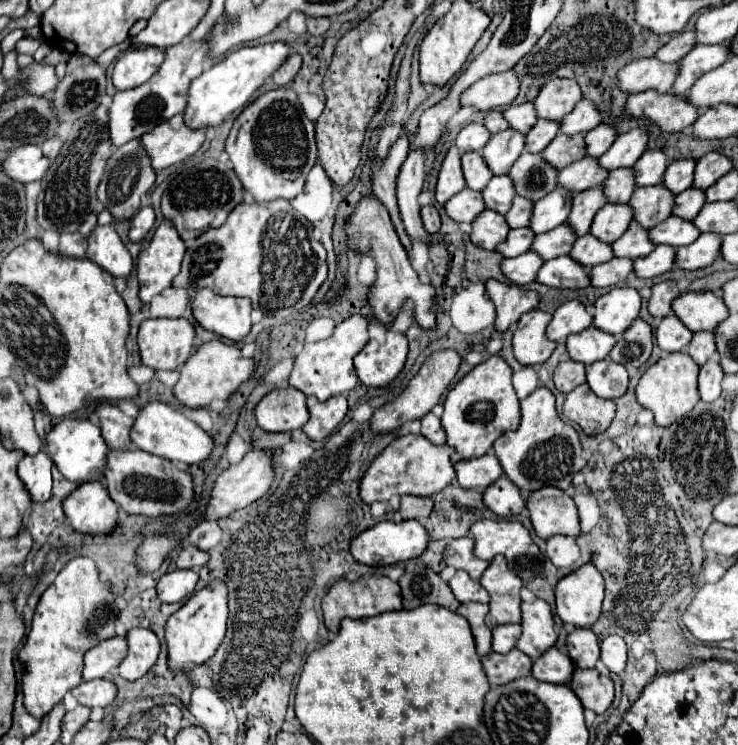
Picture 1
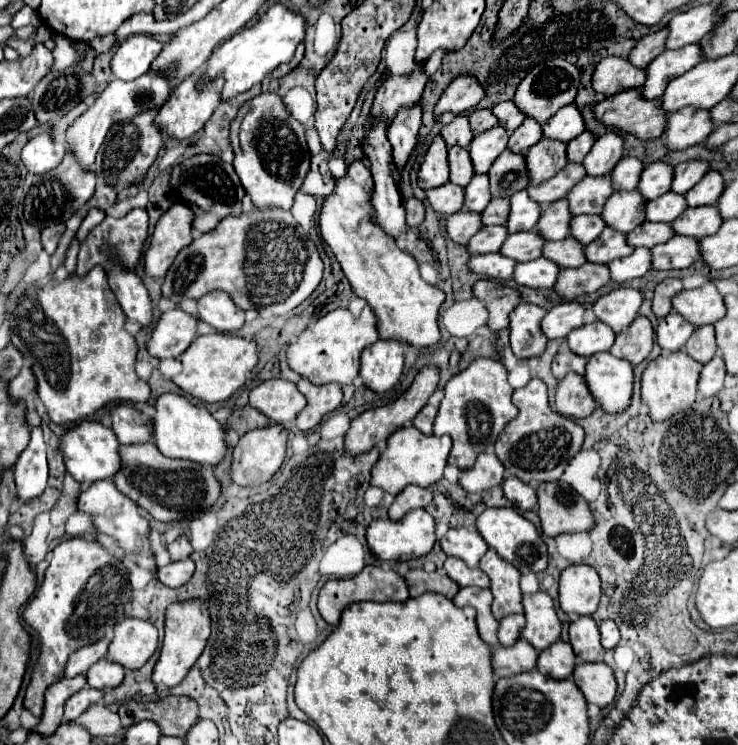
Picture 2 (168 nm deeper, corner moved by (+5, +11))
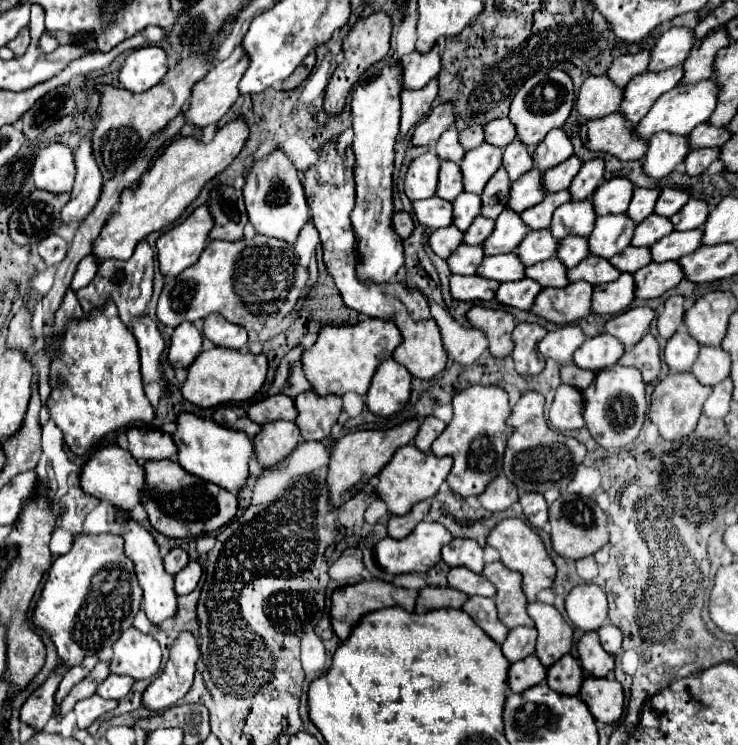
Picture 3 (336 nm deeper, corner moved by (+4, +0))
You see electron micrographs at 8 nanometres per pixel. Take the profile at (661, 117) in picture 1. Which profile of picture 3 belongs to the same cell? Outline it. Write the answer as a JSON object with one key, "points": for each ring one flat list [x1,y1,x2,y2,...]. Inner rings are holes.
{"points":[[620,113,588,121,584,145,596,153,610,153,620,161,638,161,646,151,646,143,632,137,632,129,626,127]]}

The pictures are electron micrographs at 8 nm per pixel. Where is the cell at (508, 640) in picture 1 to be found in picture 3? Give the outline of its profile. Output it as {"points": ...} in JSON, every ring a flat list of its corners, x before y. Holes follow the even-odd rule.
{"points":[[516,627,508,633,506,641,502,643,502,651,508,661,520,661,534,653,536,643,536,629,534,627]]}

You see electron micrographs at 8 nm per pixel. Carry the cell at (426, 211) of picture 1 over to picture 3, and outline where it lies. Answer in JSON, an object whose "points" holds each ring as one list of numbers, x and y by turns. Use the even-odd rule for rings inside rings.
{"points":[[394,213,392,215,392,229,396,231,396,235,400,239,408,239,412,229,414,229,414,223,412,223,412,217,408,213]]}

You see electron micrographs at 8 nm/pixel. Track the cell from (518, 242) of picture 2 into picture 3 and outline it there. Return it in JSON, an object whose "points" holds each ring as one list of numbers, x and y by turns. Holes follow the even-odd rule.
{"points":[[514,253,494,255,494,257,486,257,484,263,480,263,476,275,498,281,498,283,520,281,524,279,524,265,520,263,520,259]]}

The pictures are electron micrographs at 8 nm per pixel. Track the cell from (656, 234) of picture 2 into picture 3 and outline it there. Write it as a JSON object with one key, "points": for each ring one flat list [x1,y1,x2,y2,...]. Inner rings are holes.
{"points":[[626,247,620,255,614,255,610,263,620,271,620,273,636,273,638,269,646,267,652,261,650,249,648,247]]}

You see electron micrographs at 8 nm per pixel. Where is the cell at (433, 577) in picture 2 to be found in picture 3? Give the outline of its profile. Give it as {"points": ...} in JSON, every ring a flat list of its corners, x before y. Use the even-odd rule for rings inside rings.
{"points":[[424,587,420,589,418,601,416,601,416,613,426,613,432,609,452,607,460,609,466,603,468,595,452,589,452,587]]}

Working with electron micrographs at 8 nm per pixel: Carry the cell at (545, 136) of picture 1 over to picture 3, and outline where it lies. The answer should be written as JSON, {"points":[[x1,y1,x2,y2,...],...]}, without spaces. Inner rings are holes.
{"points":[[514,139,508,147,504,147,502,167,508,171,510,181,516,181,520,175,528,173,534,167,534,161,532,161,528,147,522,145,518,139]]}

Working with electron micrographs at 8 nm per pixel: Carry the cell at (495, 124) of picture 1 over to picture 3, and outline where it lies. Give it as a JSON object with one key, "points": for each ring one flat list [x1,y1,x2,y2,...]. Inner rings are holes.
{"points":[[472,125,472,127,468,127,460,133,460,145,466,151,470,151,470,149,482,145,482,143,484,143,484,131,482,131,480,125]]}

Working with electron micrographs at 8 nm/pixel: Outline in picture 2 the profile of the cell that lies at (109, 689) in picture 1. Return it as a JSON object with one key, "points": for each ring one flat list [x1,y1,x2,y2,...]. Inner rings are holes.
{"points":[[101,660,95,662,89,670,87,670,87,684,95,690,109,690,121,684,123,676,125,676,125,668,119,668,119,664,111,664,109,660]]}

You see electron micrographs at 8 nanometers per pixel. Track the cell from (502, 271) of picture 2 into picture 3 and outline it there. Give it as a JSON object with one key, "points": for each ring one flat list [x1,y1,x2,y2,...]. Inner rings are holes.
{"points":[[452,275,450,277,450,295,454,301,492,301,500,283,480,279,478,275]]}

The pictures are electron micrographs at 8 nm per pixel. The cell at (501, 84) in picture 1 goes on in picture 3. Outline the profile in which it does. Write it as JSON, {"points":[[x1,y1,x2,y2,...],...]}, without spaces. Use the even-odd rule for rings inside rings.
{"points":[[450,103,438,105,432,109,432,113,420,121,414,129,414,135,410,139,412,147,420,147,420,145,430,145,434,141,438,141,438,137,454,123,454,115,450,113]]}

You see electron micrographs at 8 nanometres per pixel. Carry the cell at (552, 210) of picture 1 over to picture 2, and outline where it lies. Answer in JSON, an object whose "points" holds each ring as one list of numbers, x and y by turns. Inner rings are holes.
{"points":[[519,190,511,196,511,216,507,220,509,234,521,232,521,230,533,230,539,222,539,204,527,196,527,190]]}

